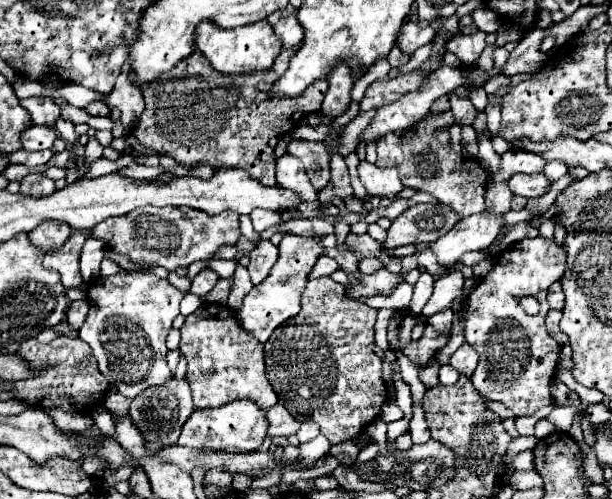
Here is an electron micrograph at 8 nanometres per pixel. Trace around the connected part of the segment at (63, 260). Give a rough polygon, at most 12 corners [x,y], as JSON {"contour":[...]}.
{"contour":[[71,231],[63,247],[43,265],[61,273],[67,289],[83,285],[79,253],[89,231]]}

